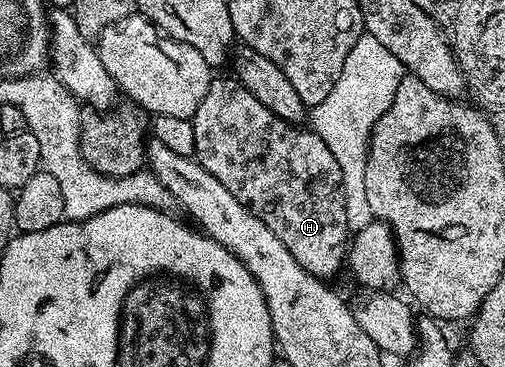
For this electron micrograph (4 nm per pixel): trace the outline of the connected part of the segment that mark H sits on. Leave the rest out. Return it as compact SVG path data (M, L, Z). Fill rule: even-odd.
M210 83L207 94L203 94L203 98L199 102L199 106L193 115L193 129L195 130L195 160L201 164L207 171L219 180L231 192L234 198L240 204L250 208L260 220L267 225L279 238L279 242L283 242L283 246L287 246L287 250L291 250L291 254L295 258L295 262L299 262L299 266L303 266L303 270L307 270L313 276L322 278L330 278L347 260L347 241L350 239L349 223L347 222L347 206L345 205L345 191L341 185L341 171L339 164L335 162L335 158L331 158L331 152L327 150L327 146L318 138L316 132L306 130L306 132L297 133L292 130L284 121L280 120L275 114L271 114L271 110L267 110L267 106L263 106L263 102L259 102L259 98L252 96L247 89L242 86L233 84L217 84Z

